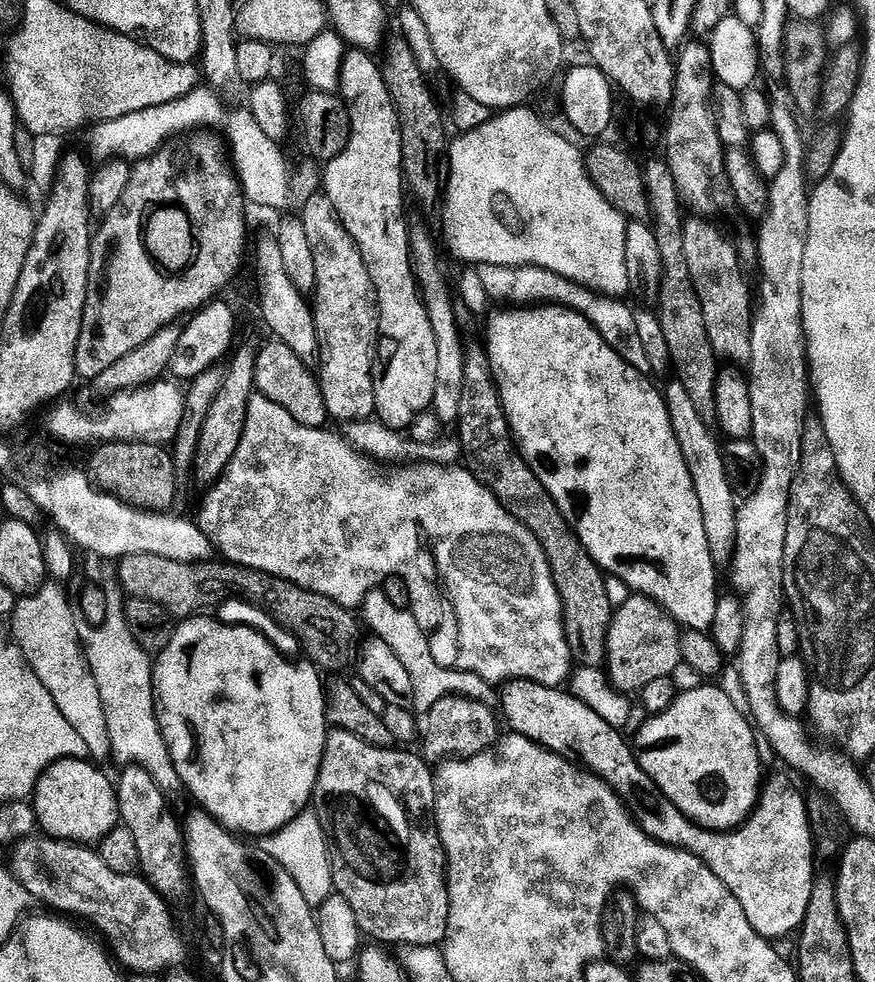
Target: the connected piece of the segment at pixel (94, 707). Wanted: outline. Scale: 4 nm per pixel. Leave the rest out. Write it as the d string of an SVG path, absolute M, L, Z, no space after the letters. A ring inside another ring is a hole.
M48 582L37 587L31 594L25 595L28 597L15 605L16 613L12 616L11 631L32 671L51 690L60 712L84 739L87 751L105 751L104 739L108 734L107 712L104 709L99 682L89 657L84 657L84 648L80 645L80 632L76 629L77 613L74 611L73 601L71 604L67 594L59 587L63 588L59 583Z

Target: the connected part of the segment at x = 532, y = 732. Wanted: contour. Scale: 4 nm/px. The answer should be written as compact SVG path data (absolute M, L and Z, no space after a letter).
M513 680L503 692L503 719L506 724L508 719L508 724L512 727L509 729L515 735L530 738L535 744L541 744L543 748L557 752L559 756L569 757L576 762L581 761L581 748L587 743L592 743L596 729L604 729L603 719L563 687L548 688L545 684L535 684L532 680Z

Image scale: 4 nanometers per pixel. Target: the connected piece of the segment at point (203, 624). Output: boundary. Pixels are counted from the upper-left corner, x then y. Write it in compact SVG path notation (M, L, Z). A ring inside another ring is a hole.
M197 614L181 619L176 625L176 633L174 634L174 638L170 642L170 646L166 646L163 652L159 653L158 663L155 665L154 668L154 676L155 679L158 681L158 700L159 703L162 705L163 711L165 708L165 710L168 711L170 715L177 716L177 718L180 720L185 720L185 722L188 723L190 727L192 727L193 734L196 735L196 761L194 761L188 769L183 769L182 772L183 783L187 785L187 787L189 784L189 786L192 787L193 794L196 795L196 804L207 809L210 815L216 817L216 819L218 819L225 826L225 828L231 830L233 833L243 834L242 832L245 832L246 835L257 836L257 838L271 836L272 833L277 832L279 828L285 828L288 823L290 823L291 820L295 818L296 815L298 815L298 813L305 811L305 809L307 809L309 805L311 805L308 803L310 803L312 800L312 792L314 796L314 793L317 791L320 782L320 767L322 766L322 762L324 761L324 751L326 750L326 746L328 745L328 737L330 735L330 704L329 701L326 699L326 688L324 684L323 686L320 685L319 674L321 675L321 673L317 671L315 667L312 667L312 669L307 668L307 666L304 664L294 664L298 662L293 662L291 659L289 659L289 657L281 653L279 649L277 649L275 645L273 645L271 641L263 635L263 633L257 632L253 628L244 627L242 625L224 624L223 621L221 621L219 618L213 618L212 616L211 620L211 618L208 616L210 615Z

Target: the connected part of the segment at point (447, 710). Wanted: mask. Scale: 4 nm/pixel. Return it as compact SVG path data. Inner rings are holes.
M457 694L455 696L443 696L441 700L435 701L435 703L433 703L429 708L432 708L432 709L430 709L428 712L428 725L426 725L425 728L423 725L423 728L422 728L422 736L424 732L424 756L425 756L425 757L423 756L423 759L425 761L433 762L432 760L440 760L439 762L449 762L451 760L467 760L469 757L478 756L483 752L487 752L489 748L495 748L498 741L501 739L501 736L502 736L502 731L500 732L501 721L498 719L498 716L497 716L498 721L496 721L495 714L492 713L491 710L488 709L487 706L484 705L482 701L471 700L471 698L468 697L468 694Z

